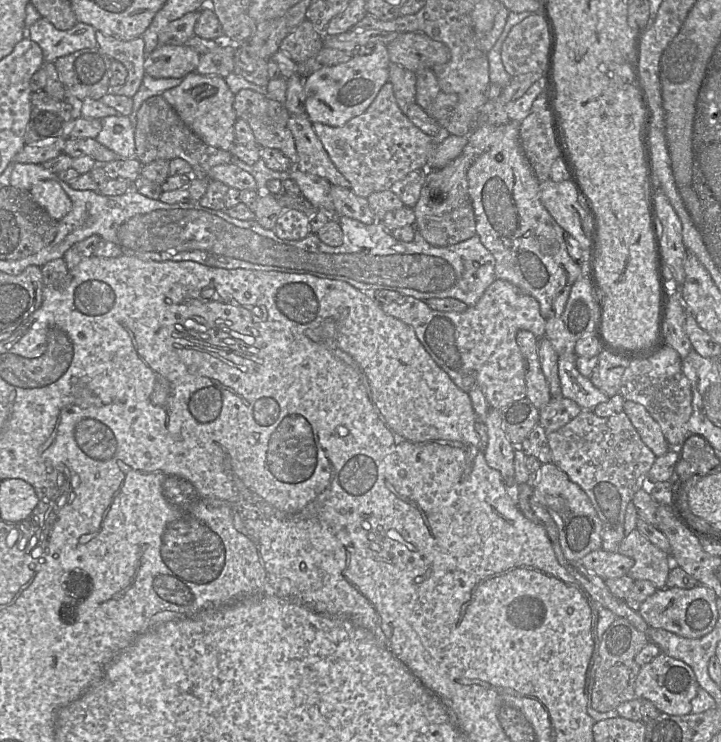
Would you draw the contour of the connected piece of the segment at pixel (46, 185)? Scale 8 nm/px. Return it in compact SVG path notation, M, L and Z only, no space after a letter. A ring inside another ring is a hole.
M38 182L32 186L30 193L37 203L57 221L65 217L72 208L71 200L55 182Z

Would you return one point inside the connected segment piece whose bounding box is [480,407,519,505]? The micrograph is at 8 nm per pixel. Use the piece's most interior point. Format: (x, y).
(499, 453)

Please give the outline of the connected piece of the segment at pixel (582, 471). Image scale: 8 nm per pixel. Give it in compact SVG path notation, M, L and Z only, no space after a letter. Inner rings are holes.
M582 410L574 419L559 430L547 434L552 462L565 472L588 496L601 521L601 549L618 552L624 533L625 511L634 494L648 484L648 472L656 460L656 455L645 445L632 422L624 411L599 417L591 410Z

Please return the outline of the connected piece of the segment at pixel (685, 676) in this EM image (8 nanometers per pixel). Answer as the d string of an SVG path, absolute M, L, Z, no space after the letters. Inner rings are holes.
M660 653L640 667L635 681L635 697L652 702L661 713L682 716L692 713L691 700L700 688L692 668L685 662Z

